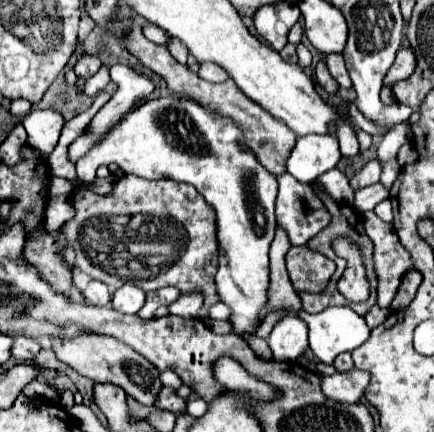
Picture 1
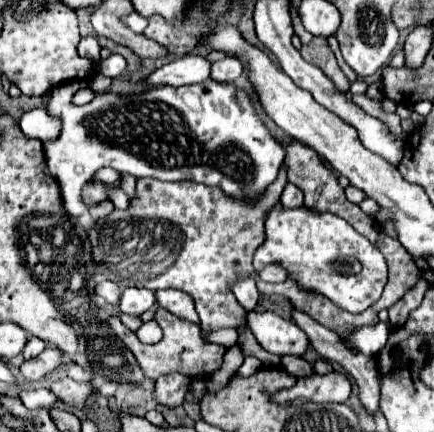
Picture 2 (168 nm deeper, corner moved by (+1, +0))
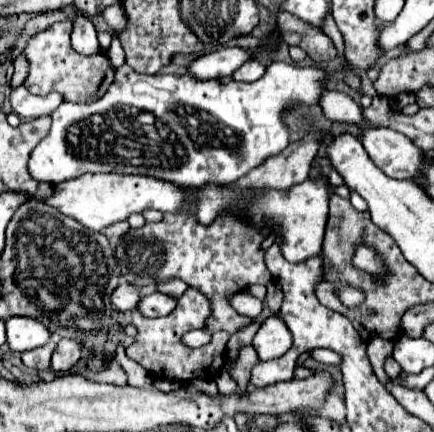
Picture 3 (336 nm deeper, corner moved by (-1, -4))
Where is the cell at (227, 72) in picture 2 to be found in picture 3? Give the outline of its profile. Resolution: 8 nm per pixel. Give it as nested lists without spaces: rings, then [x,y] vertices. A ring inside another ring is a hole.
[[[253,60],[253,62],[243,64],[243,66],[233,74],[233,78],[235,78],[235,80],[241,80],[241,82],[253,82],[253,80],[259,80],[259,78],[265,74],[265,68],[267,68],[265,64]]]

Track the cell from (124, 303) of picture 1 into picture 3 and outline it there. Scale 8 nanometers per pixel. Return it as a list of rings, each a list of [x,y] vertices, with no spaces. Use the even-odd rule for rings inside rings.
[[[153,292],[149,296],[143,296],[143,300],[139,302],[141,314],[149,316],[149,318],[171,314],[175,310],[175,306],[177,306],[177,298],[161,294],[161,292]]]

